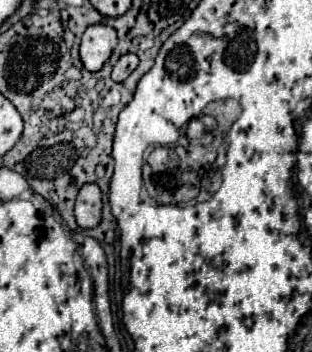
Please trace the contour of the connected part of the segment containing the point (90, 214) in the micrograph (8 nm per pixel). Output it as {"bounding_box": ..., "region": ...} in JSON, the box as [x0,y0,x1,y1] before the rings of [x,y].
{"bounding_box":[75,183,101,229],"region":[[[97,183],[83,185],[79,189],[77,201],[75,201],[75,219],[81,229],[91,229],[97,227],[101,221],[101,189]]]}

